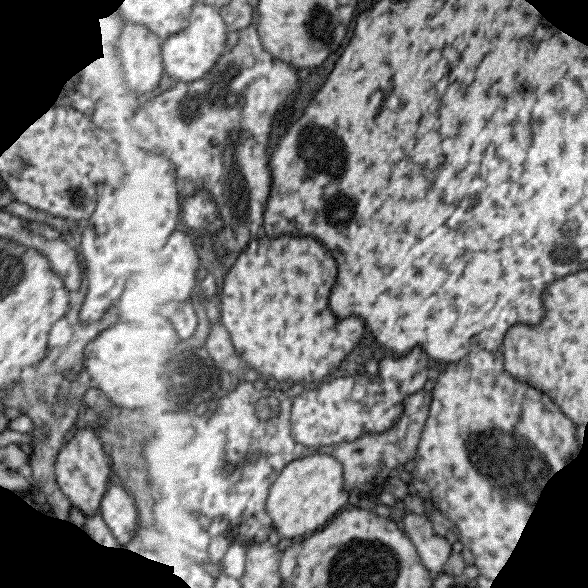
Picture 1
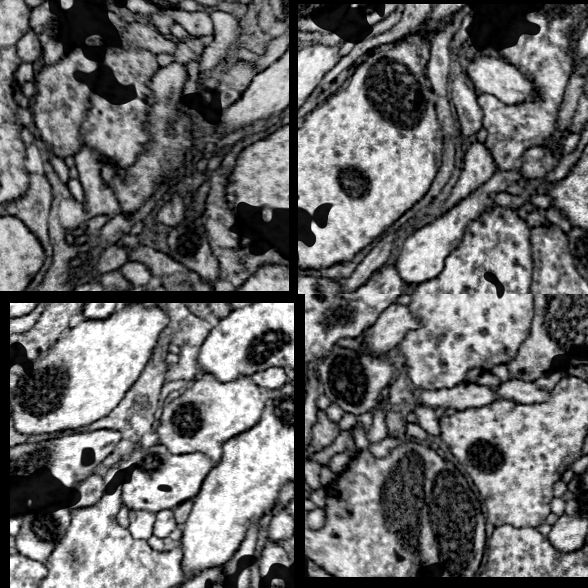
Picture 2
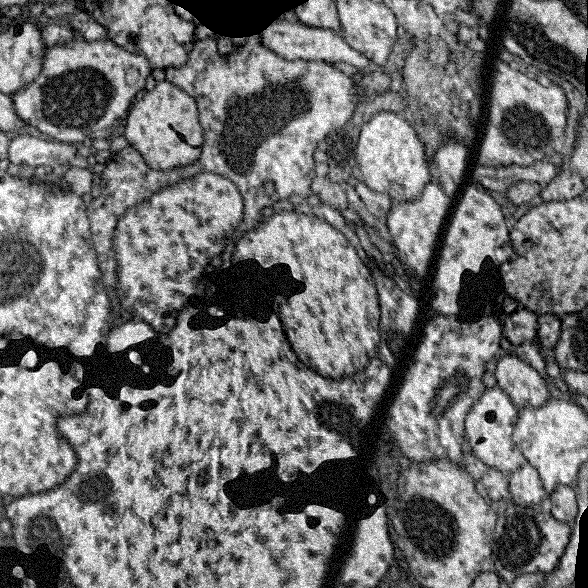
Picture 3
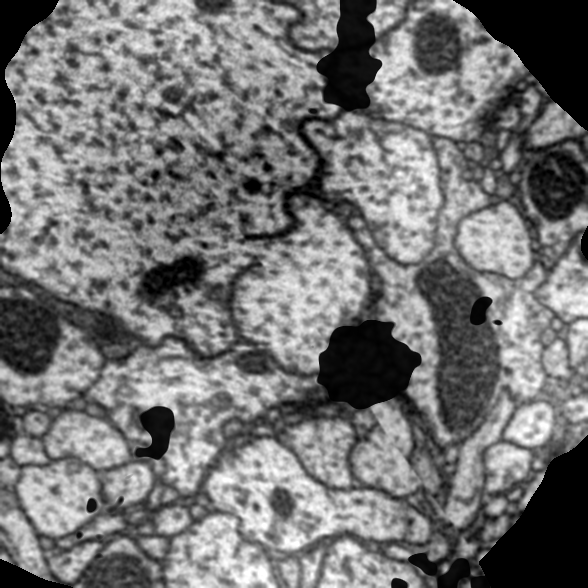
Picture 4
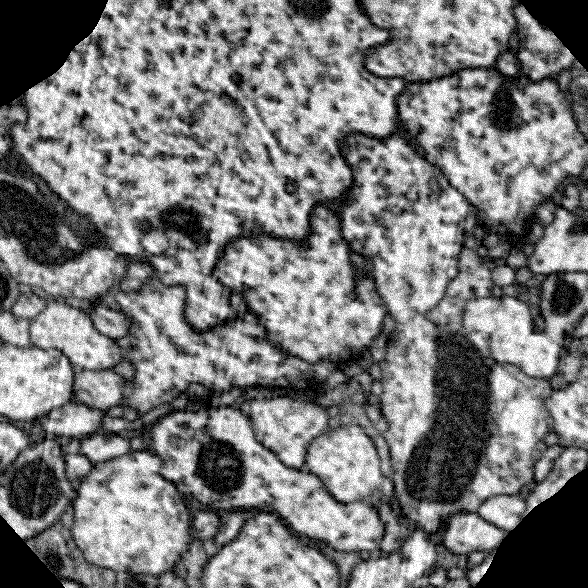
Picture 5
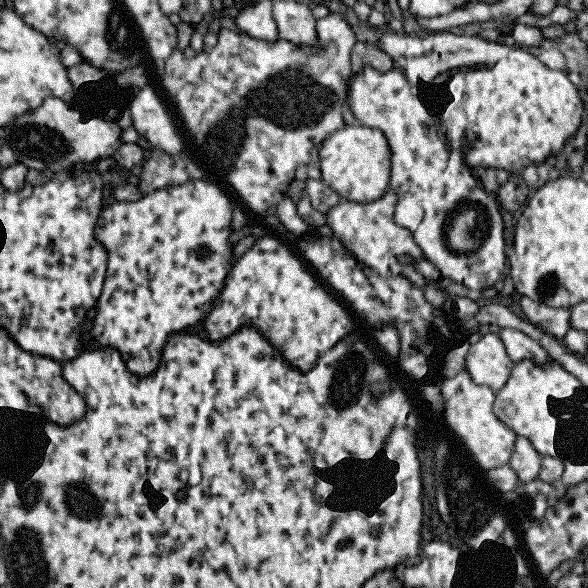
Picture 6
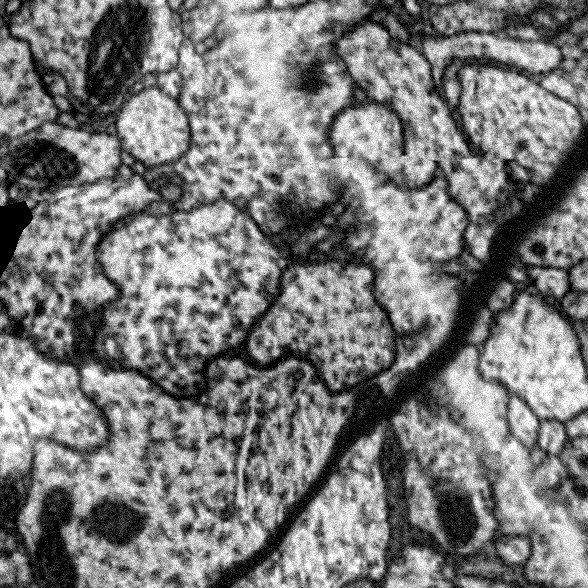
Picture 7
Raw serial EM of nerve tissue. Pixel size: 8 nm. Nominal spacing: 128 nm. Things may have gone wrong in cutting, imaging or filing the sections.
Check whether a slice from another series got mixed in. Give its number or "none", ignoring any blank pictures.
2

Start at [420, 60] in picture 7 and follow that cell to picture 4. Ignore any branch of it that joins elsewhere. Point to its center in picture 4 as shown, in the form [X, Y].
[254, 486]

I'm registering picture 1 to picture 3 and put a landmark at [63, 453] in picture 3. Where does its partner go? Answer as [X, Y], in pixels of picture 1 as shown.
[564, 294]

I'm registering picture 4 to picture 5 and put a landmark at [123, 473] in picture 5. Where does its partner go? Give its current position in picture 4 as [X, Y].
[199, 542]

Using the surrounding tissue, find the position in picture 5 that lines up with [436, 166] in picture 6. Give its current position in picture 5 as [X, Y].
[289, 511]

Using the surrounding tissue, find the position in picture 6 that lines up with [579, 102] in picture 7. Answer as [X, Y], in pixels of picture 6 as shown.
[573, 76]

